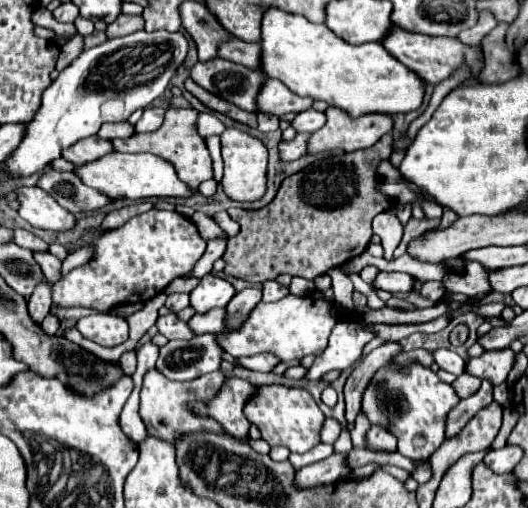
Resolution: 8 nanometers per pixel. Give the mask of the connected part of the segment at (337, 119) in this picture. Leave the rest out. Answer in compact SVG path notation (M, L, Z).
M327 108L327 124L313 132L309 138L309 152L321 152L339 148L343 152L355 152L359 148L373 146L383 134L393 130L393 118L389 114L363 114L351 118L339 108Z

